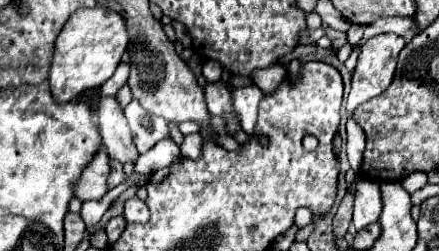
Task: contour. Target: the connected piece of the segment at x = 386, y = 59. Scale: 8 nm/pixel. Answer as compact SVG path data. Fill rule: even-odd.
M381 33L371 37L359 53L357 67L353 71L353 83L347 97L347 113L353 115L355 107L381 95L393 81L397 57L405 39L395 33Z

